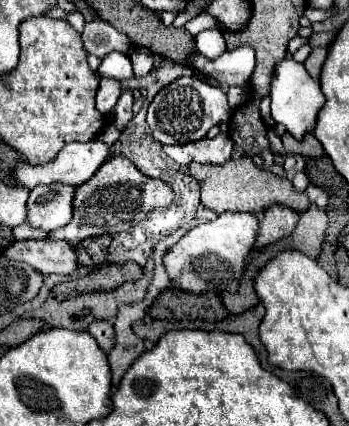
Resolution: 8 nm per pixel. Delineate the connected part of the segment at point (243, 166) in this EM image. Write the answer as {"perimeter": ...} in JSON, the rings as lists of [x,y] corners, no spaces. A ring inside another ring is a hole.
{"perimeter":[[[246,155],[240,159],[228,159],[224,165],[192,163],[190,173],[200,183],[202,195],[216,195],[216,201],[224,201],[224,203],[240,203],[240,211],[258,213],[260,209],[264,209],[264,205],[272,205],[272,203],[290,205],[296,211],[304,211],[310,203],[304,193],[294,191],[292,183],[286,177],[278,177],[266,169],[256,167],[256,163]]]}

